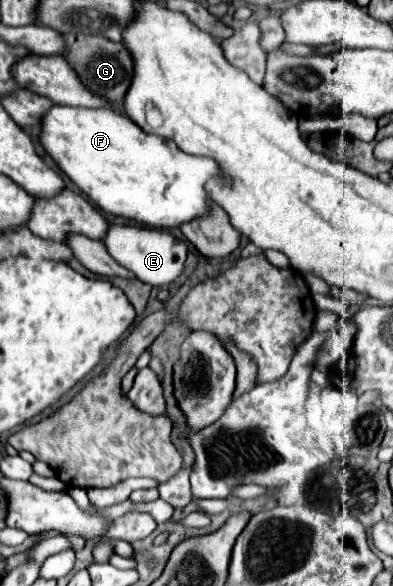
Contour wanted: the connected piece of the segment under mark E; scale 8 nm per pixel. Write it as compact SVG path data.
M109 225L103 245L105 245L105 249L109 249L109 255L113 255L113 259L117 263L121 263L125 269L133 271L133 275L137 275L139 281L149 283L153 287L175 281L181 275L183 263L187 257L185 241L171 237L171 233L167 233L167 231L135 227L135 225Z

